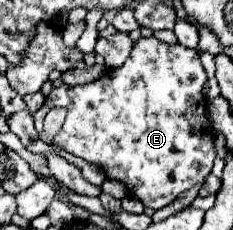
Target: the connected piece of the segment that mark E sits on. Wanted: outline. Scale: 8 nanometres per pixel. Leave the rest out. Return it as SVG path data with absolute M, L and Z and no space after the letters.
M141 37L133 45L129 59L121 67L101 75L87 85L71 87L61 83L59 87L53 87L47 103L33 115L35 129L41 133L41 119L53 105L67 109L61 131L53 139L49 139L49 143L101 167L109 179L121 181L129 189L129 193L135 195L145 207L157 211L169 205L179 193L187 191L189 187L203 185L207 175L211 173L215 161L215 145L213 127L207 117L203 95L205 81L207 73L195 49L187 49L183 45L167 45L157 41L155 37Z

